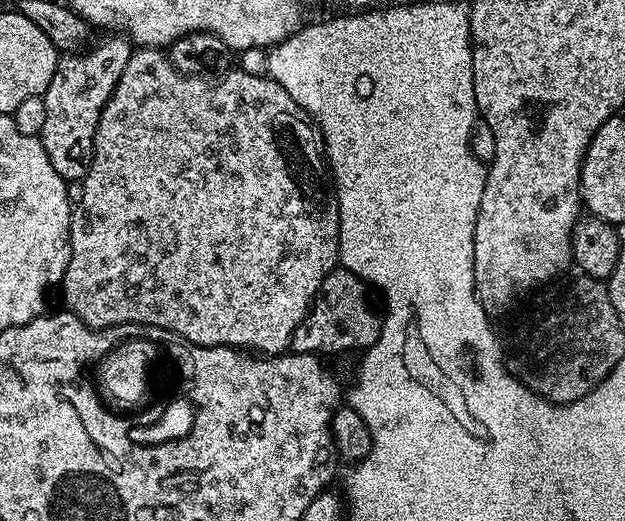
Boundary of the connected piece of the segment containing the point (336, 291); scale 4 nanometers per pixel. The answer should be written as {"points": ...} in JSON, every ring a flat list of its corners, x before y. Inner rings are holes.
{"points":[[336,266,321,283,319,297,312,309,295,329,291,337,291,350,298,354,327,357,352,348,357,351,368,349,379,339,383,325,383,312,378,311,369,292,369,286,356,273,344,266]]}

